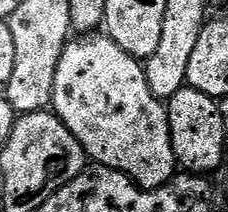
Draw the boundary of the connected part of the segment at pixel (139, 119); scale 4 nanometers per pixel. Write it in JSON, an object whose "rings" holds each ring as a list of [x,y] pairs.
{"rings":[[[87,35],[68,41],[61,55],[61,63],[57,63],[57,80],[53,82],[51,104],[54,114],[76,136],[86,156],[95,165],[121,171],[142,189],[160,189],[175,176],[177,162],[169,135],[166,104],[149,87],[144,62],[123,51],[110,37]]]}

